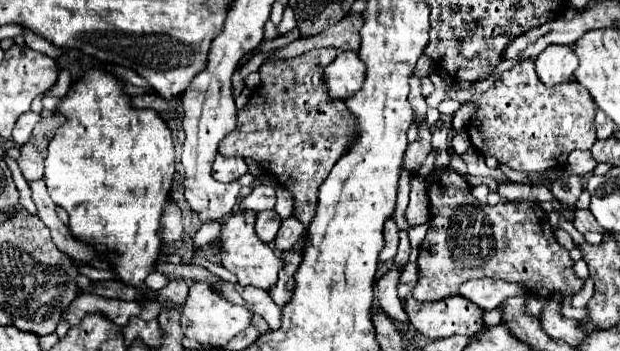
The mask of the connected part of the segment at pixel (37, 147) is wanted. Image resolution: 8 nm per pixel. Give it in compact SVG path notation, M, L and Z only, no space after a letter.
M52 115L52 117L42 119L38 123L38 127L34 127L30 141L20 147L18 165L20 165L20 169L28 181L40 179L44 175L46 147L50 143L50 139L54 137L54 131L62 125L62 121L64 121L62 115Z

